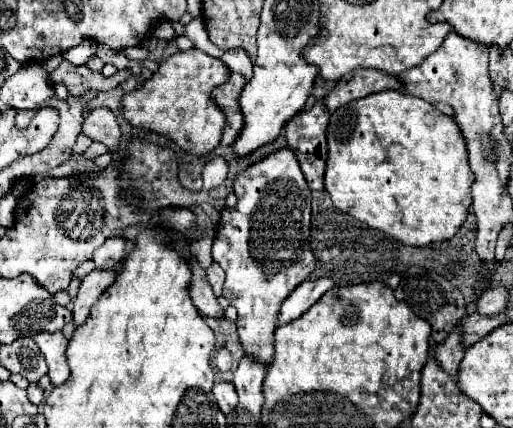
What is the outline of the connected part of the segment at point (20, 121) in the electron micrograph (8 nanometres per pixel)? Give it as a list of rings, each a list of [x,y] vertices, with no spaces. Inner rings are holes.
[[[20,109],[20,111],[16,111],[16,127],[18,129],[26,129],[28,127],[28,123],[30,123],[30,119],[36,115],[36,111],[38,109]]]

